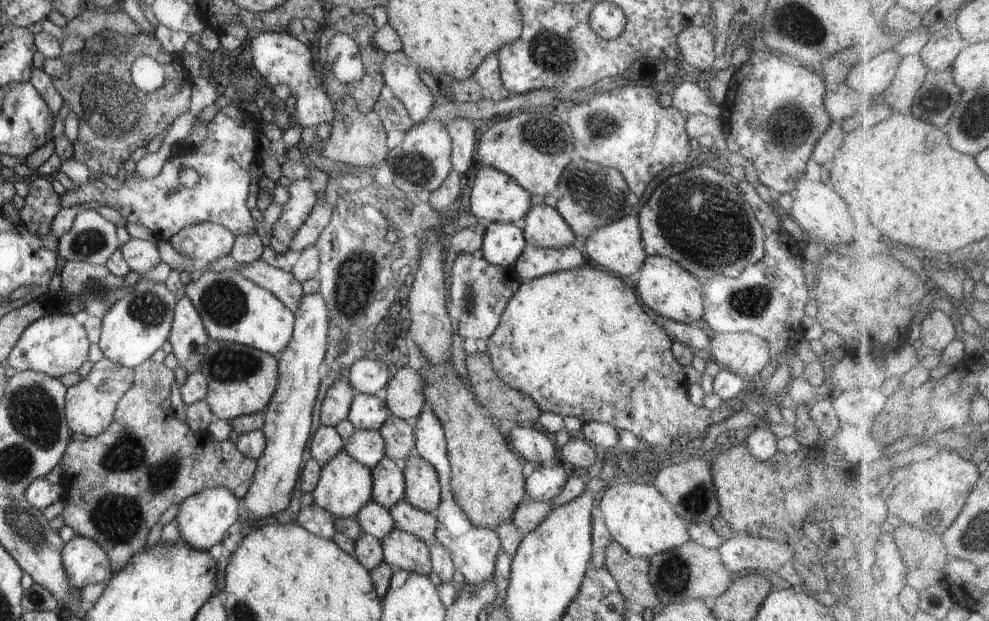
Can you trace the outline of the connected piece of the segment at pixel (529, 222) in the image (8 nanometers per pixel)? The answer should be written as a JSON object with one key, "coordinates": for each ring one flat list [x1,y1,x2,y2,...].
{"coordinates":[[532,205,524,217,523,235,527,244,544,248,572,247,575,232,550,205]]}

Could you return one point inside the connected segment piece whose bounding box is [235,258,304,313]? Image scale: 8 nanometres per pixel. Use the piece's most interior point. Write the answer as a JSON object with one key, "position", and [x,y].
{"position":[279,282]}

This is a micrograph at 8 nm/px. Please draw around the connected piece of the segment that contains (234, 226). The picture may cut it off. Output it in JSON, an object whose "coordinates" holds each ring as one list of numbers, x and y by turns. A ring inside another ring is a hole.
{"coordinates":[[231,104,222,107,216,116,206,123,208,136,206,140,196,149,181,145,178,154,170,157,162,167,160,173,151,179,142,179,136,177,135,172,130,172,126,176,118,190,112,190,102,181,89,180,86,184,78,186,76,189,65,192,61,196,61,206,64,209,70,209,76,204,92,202,96,200,103,202,107,206,114,207,126,218,127,223,142,224,152,230,158,240,167,241,184,227,192,226,198,223,211,222,226,227,235,237,252,236,257,234,258,229,254,228,254,219,250,215,250,209,246,205,248,190,250,190,250,164,254,162,254,156,258,155,256,144,254,142,254,133,257,133,257,126,253,123,256,118,249,116,248,112,239,109,238,104],[183,168,194,168,199,174,198,182,191,188,180,184,178,173]]}

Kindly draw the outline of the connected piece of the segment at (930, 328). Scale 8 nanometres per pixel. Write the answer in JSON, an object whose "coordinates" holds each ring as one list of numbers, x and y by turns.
{"coordinates":[[935,309,929,313,922,322,922,340,936,350,946,350,952,340,956,340,958,330,954,320,944,312]]}

